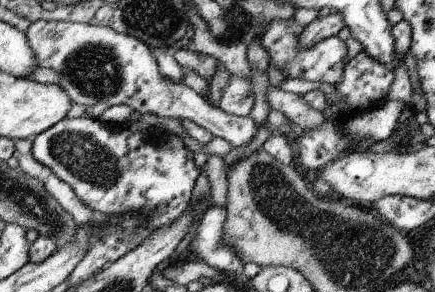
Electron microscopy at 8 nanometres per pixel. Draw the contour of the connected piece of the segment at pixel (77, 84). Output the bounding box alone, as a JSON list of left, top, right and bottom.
[24,20,258,150]

